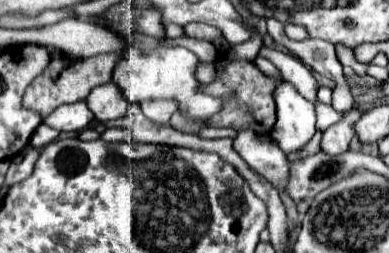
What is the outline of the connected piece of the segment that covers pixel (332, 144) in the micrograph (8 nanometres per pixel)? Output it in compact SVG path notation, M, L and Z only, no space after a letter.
M356 107L354 111L346 113L344 119L340 123L334 123L330 125L326 131L324 131L324 137L322 137L322 151L326 151L328 155L338 155L342 151L348 149L352 137L354 137L354 123L364 115L366 111Z

